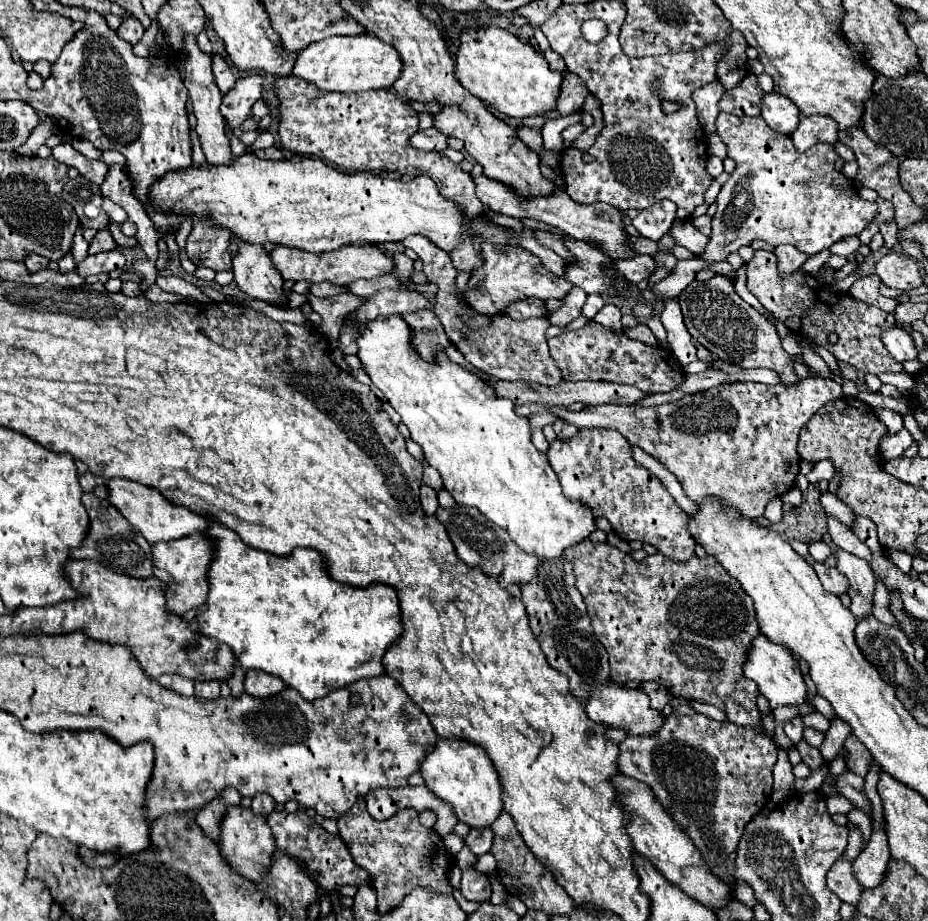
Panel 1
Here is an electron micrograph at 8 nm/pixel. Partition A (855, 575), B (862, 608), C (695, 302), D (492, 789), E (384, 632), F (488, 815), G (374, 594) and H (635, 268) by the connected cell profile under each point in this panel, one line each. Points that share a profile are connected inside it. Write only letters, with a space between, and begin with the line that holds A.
A B
C
D F
E G
H

